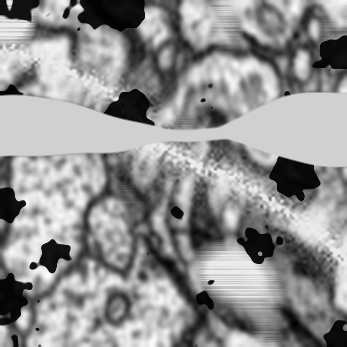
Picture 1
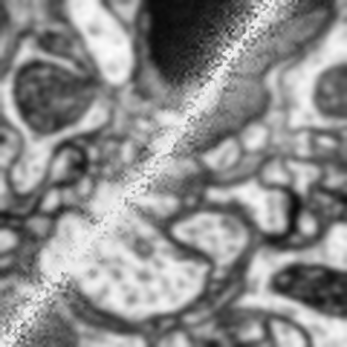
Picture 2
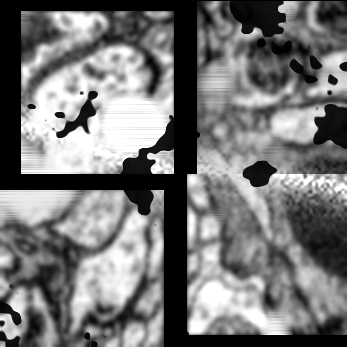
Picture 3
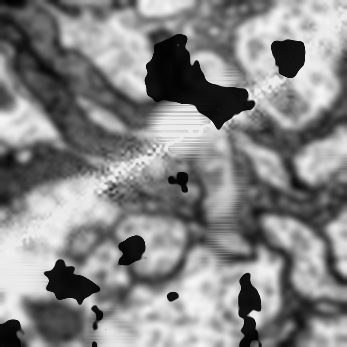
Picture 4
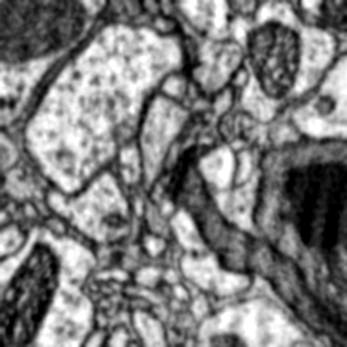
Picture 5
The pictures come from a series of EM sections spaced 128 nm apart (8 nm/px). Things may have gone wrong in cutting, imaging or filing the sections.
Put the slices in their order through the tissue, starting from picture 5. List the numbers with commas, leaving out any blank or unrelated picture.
5, 2, 3, 1, 4

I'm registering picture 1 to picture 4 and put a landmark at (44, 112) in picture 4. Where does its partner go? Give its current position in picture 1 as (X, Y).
(255, 345)

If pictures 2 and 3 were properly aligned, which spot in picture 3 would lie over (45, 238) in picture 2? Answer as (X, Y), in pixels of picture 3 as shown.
(150, 40)

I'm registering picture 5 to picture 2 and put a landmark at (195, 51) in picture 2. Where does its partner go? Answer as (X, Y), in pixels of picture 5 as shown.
(299, 219)

